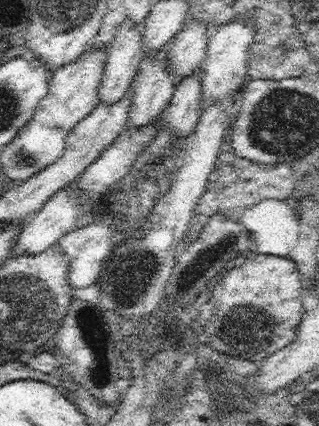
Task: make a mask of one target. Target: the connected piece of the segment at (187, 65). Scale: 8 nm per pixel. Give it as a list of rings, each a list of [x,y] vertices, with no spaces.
[[[188,18],[183,29],[163,45],[168,68],[174,73],[176,81],[197,73],[206,60],[208,38],[206,26],[202,21]]]

